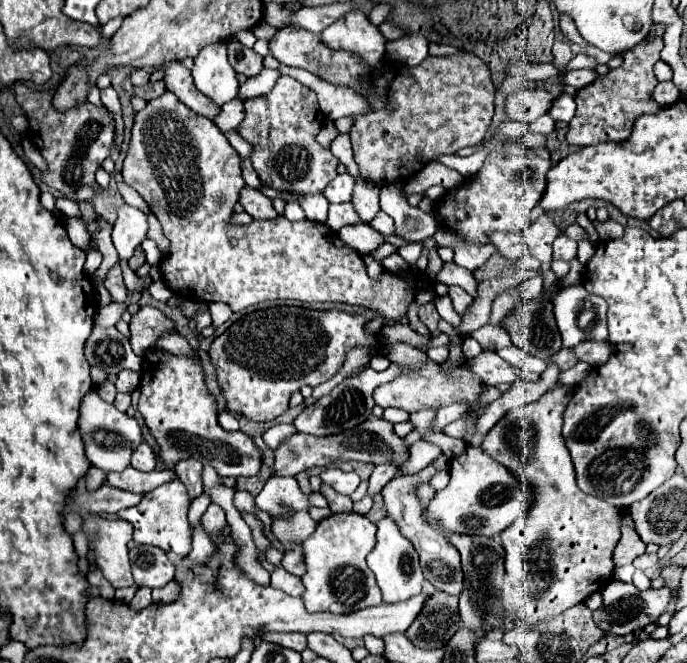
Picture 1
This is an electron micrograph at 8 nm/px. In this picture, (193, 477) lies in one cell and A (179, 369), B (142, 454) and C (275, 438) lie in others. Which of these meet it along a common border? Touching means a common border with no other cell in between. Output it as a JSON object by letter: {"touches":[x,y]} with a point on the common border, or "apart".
{"A":{"touches":[190,458]},"B":"apart","C":"apart"}

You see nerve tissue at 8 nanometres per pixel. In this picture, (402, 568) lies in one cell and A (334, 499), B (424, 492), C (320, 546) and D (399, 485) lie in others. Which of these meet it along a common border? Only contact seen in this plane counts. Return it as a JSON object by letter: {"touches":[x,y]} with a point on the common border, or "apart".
{"A":"apart","B":"apart","C":{"touches":[370,568]},"D":{"touches":[411,544]}}

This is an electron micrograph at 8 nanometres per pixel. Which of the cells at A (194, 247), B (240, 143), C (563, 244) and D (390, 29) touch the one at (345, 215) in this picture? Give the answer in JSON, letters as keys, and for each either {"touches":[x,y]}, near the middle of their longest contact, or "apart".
{"A":{"touches":[330,228]},"B":"apart","C":"apart","D":"apart"}

